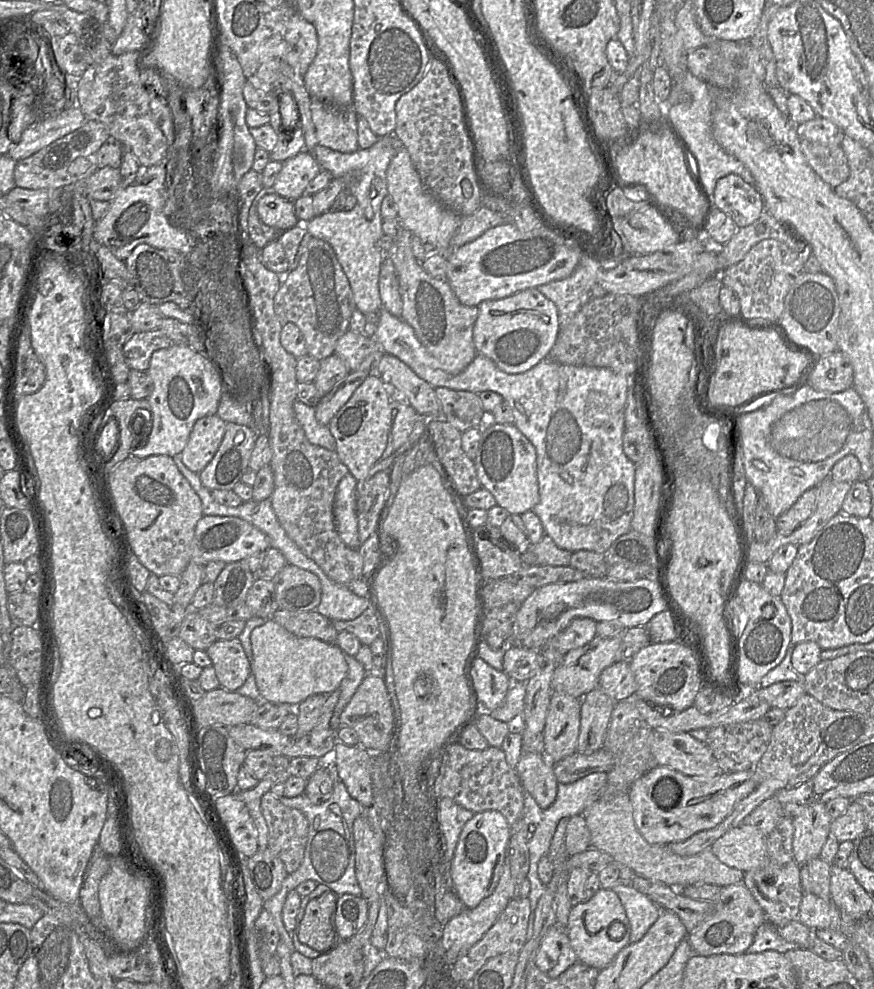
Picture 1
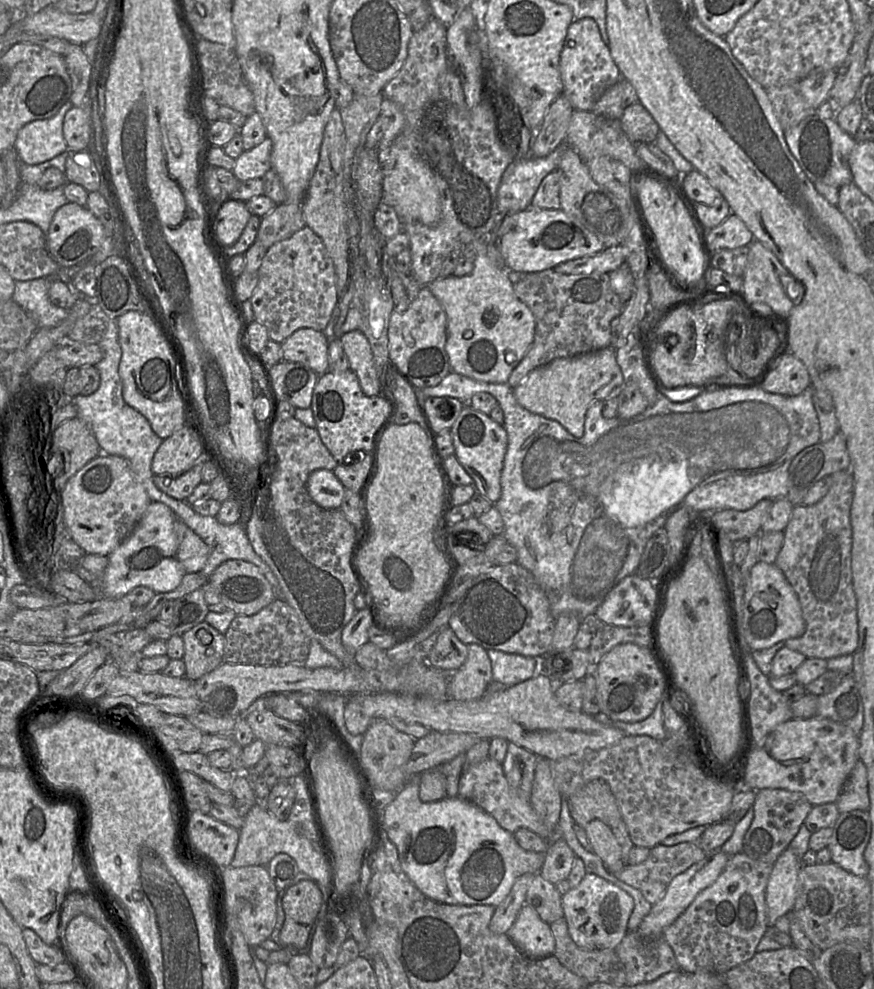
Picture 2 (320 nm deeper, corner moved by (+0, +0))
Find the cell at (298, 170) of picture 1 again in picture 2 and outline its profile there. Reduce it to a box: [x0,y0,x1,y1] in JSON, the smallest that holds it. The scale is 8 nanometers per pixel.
[232,138,273,181]

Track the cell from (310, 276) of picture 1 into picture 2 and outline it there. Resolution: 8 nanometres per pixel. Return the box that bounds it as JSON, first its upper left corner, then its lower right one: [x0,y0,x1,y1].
[249,226,338,344]

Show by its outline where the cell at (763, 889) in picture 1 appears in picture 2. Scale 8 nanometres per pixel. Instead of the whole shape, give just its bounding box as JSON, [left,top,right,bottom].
[743,789,812,865]

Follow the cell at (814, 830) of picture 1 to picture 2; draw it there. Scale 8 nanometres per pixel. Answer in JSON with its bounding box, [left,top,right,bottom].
[765,849,802,926]

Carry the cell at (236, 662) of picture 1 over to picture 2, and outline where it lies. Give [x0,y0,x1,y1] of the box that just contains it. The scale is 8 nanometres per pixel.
[182,622,225,680]

